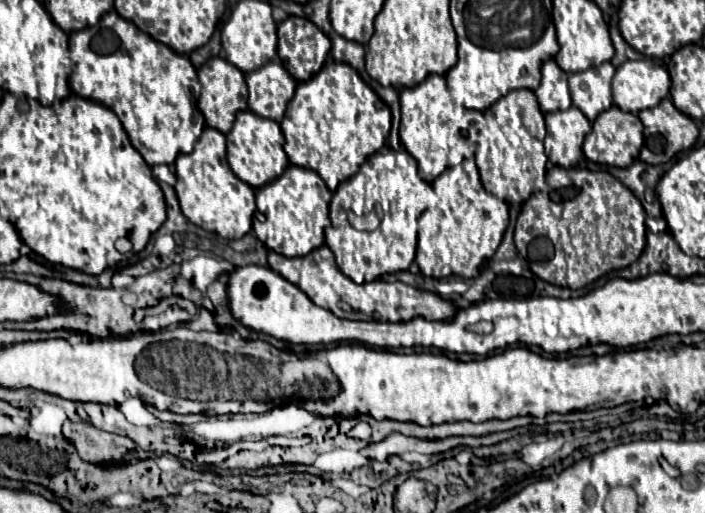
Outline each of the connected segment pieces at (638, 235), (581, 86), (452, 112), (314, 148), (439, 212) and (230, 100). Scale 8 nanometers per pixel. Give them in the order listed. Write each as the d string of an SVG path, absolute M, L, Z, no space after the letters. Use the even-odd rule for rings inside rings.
M561 169L561 179L559 175L551 175L547 189L535 193L523 204L515 225L515 247L519 259L523 259L539 279L559 287L581 289L639 259L645 247L645 233L645 209L619 179L607 171ZM543 233L555 247L553 259L545 263L527 261L527 245L535 237L543 237Z
M607 61L599 67L591 67L587 71L569 75L569 91L573 105L579 107L587 115L587 119L591 119L591 123L599 113L607 111L613 105L611 97L613 73L615 67Z
M429 75L423 83L403 89L400 95L401 122L399 135L403 147L415 157L419 175L431 183L447 167L463 163L475 151L477 127L473 111L453 103L445 75Z
M329 63L309 81L297 83L281 121L289 161L319 173L331 191L341 181L353 177L359 165L383 147L389 137L389 127L389 107L347 63Z
M483 187L471 191L467 203L453 207L449 205L447 209L441 209L439 205L427 207L419 217L419 243L415 263L419 265L423 275L433 279L443 279L449 275L459 275L463 279L477 277L483 263L489 261L497 251L507 223L507 203L487 193Z
M211 57L201 69L199 69L199 81L201 83L201 97L197 100L197 108L209 127L219 129L221 133L229 133L235 121L237 111L247 109L247 85L245 85L245 75L231 65L227 59L221 57Z

